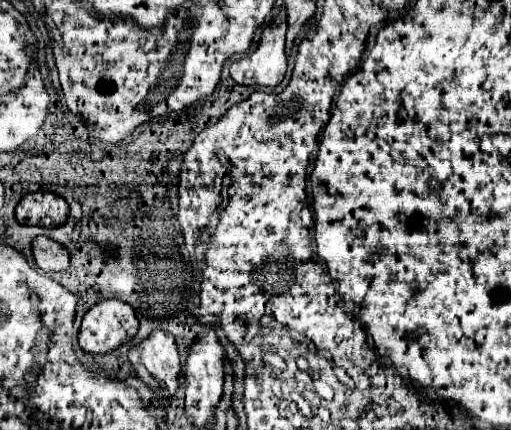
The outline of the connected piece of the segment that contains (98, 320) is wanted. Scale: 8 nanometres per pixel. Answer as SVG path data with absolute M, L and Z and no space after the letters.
M100 300L92 306L78 334L80 348L92 356L104 356L128 344L138 332L136 312L122 300Z

